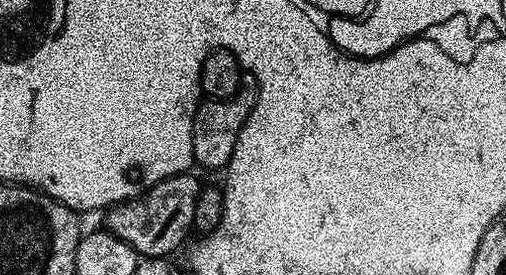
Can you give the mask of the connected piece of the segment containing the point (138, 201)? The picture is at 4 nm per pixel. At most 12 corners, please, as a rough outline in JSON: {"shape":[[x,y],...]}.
{"shape":[[160,181],[107,210],[140,257],[167,258],[193,232],[202,181]]}

